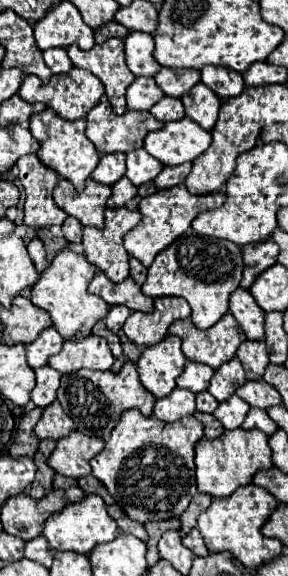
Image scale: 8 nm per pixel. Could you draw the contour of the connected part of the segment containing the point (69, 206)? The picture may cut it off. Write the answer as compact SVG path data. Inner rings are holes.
M60 179L52 197L54 203L66 215L78 219L82 225L92 225L98 229L104 225L104 209L106 209L106 199L110 197L110 187L88 179L84 191L78 193L74 191L70 181Z

